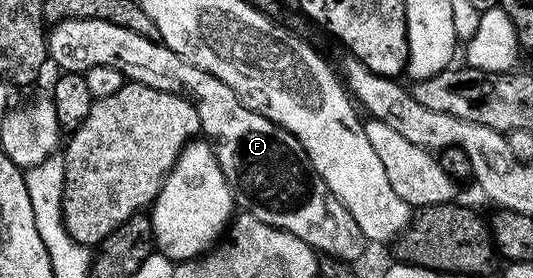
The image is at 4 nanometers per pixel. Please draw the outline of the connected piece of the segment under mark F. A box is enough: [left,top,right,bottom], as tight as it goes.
[47,16,367,262]

